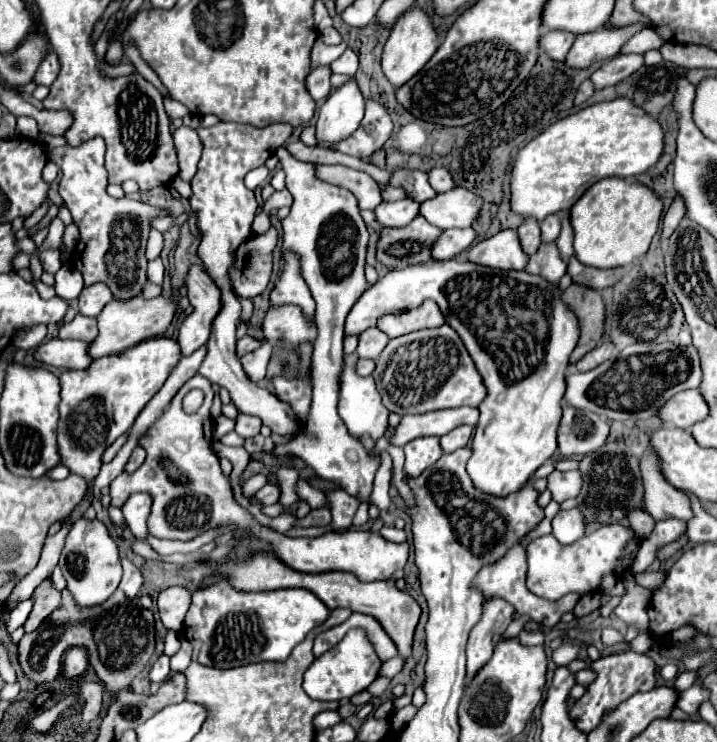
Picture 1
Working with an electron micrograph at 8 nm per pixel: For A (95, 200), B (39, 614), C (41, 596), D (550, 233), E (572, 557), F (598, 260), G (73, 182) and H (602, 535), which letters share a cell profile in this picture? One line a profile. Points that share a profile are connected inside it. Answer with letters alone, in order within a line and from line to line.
A G
B C
D
E H
F

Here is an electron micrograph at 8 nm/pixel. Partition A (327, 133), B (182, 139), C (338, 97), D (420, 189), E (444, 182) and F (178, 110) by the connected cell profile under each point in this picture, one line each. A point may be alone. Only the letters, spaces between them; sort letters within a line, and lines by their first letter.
A C
B
D
E
F

